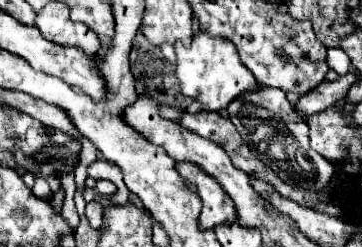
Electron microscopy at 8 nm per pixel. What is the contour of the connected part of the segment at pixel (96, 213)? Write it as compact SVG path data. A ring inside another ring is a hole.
M96 200L87 203L85 207L85 215L91 227L99 230L103 222L103 208L101 204Z

